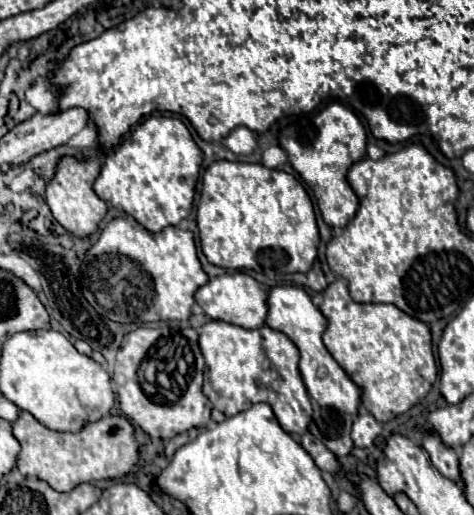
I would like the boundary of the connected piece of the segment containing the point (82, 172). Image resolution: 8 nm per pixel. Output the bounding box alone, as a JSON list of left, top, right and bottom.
[45,155,107,237]

